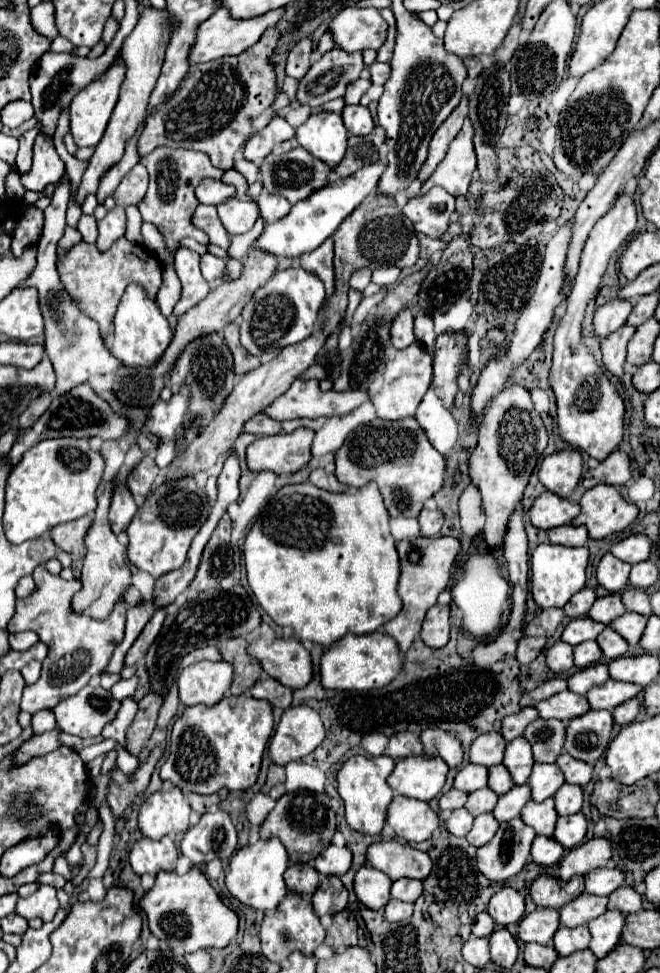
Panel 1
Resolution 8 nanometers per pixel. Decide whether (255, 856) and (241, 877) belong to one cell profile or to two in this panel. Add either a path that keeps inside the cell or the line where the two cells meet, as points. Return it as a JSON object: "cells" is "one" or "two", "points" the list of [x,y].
{"cells":"one","points":[[247,865]]}

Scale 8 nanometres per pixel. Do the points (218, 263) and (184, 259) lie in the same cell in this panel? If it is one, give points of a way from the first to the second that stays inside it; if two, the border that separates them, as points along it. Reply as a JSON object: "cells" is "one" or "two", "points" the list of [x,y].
{"cells":"two","points":[[200,255],[200,269],[203,278],[205,278],[205,280],[207,280],[207,282],[212,285]]}

